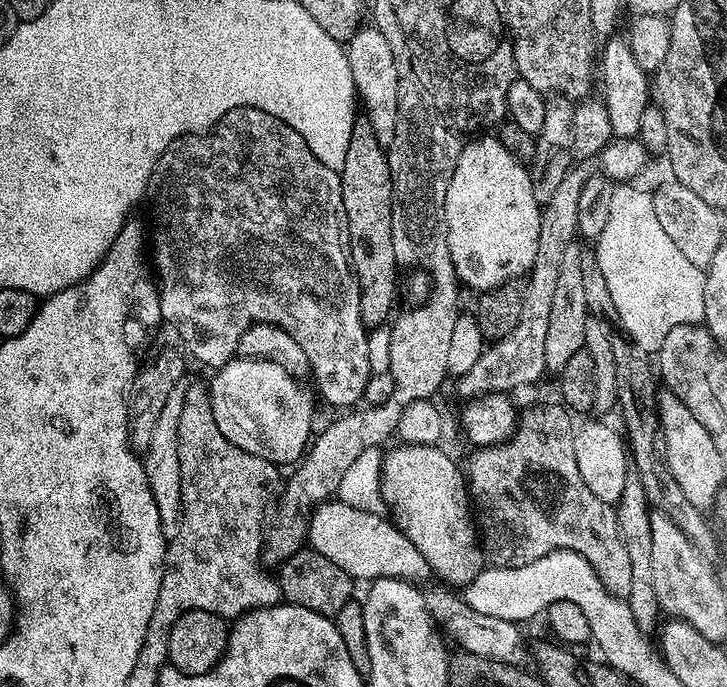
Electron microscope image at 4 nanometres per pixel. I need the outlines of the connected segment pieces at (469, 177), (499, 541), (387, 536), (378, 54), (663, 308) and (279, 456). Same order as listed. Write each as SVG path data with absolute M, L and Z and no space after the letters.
M484 134L469 140L453 163L443 226L459 283L465 289L487 290L515 281L532 269L534 254L538 254L541 205L532 193L529 169L502 146L500 139Z
M563 403L536 404L519 413L516 429L508 440L500 444L477 447L466 468L467 495L474 509L474 523L478 529L478 543L483 549L483 559L494 567L518 567L551 551L576 551L594 568L606 590L626 598L630 594L630 556L620 533L616 509L602 502L582 482L578 462L574 462L572 433L574 423Z
M338 498L327 499L313 507L306 522L306 542L316 553L330 559L336 566L346 570L353 579L365 580L380 579L382 577L394 577L398 580L407 580L411 583L422 584L422 581L433 575L433 571L424 556L418 552L416 546L410 542L393 521L384 519L383 515L375 512L363 511L358 507L352 507L348 503L342 503Z
M360 26L346 41L346 51L350 62L350 74L354 78L355 95L359 107L364 107L363 115L374 130L381 144L386 146L392 141L392 131L396 125L396 100L398 94L398 75L396 76L396 58L392 54L392 46L384 33L376 28Z
M616 186L613 187L616 189L611 189L606 200L609 208L606 226L594 240L594 251L596 264L602 270L602 278L606 280L606 290L610 292L610 302L614 302L614 310L618 310L619 327L639 348L652 350L674 325L690 324L703 317L704 273L701 265L690 262L690 258L686 258L686 254L682 254L682 250L670 242L666 230L662 230L654 218L651 195L640 188L628 187L632 186Z
M233 358L221 368L215 369L212 384L207 385L208 398L212 407L214 422L228 441L246 454L252 454L271 464L295 465L304 456L310 444L312 430L313 393L303 388L291 372L287 372L274 361Z

